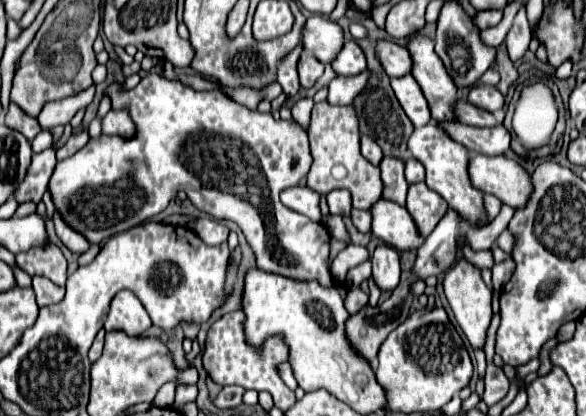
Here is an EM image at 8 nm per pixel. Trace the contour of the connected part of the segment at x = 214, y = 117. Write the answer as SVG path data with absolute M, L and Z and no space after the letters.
M147 74L129 92L121 92L119 84L111 84L107 94L111 96L113 108L129 106L131 118L137 126L137 136L133 140L125 140L121 136L101 134L99 138L91 138L71 158L57 162L47 190L53 198L55 210L61 214L59 216L55 212L53 216L57 236L71 252L83 254L89 248L89 242L101 244L111 236L157 216L167 208L177 192L183 190L195 208L213 218L225 218L239 224L261 270L281 274L291 280L317 280L321 286L337 286L329 272L331 236L327 228L283 206L279 200L281 190L297 186L311 168L307 134L299 124L275 120L273 116L261 116L259 112L247 110L235 100L223 96L219 90L197 92L157 74Z

